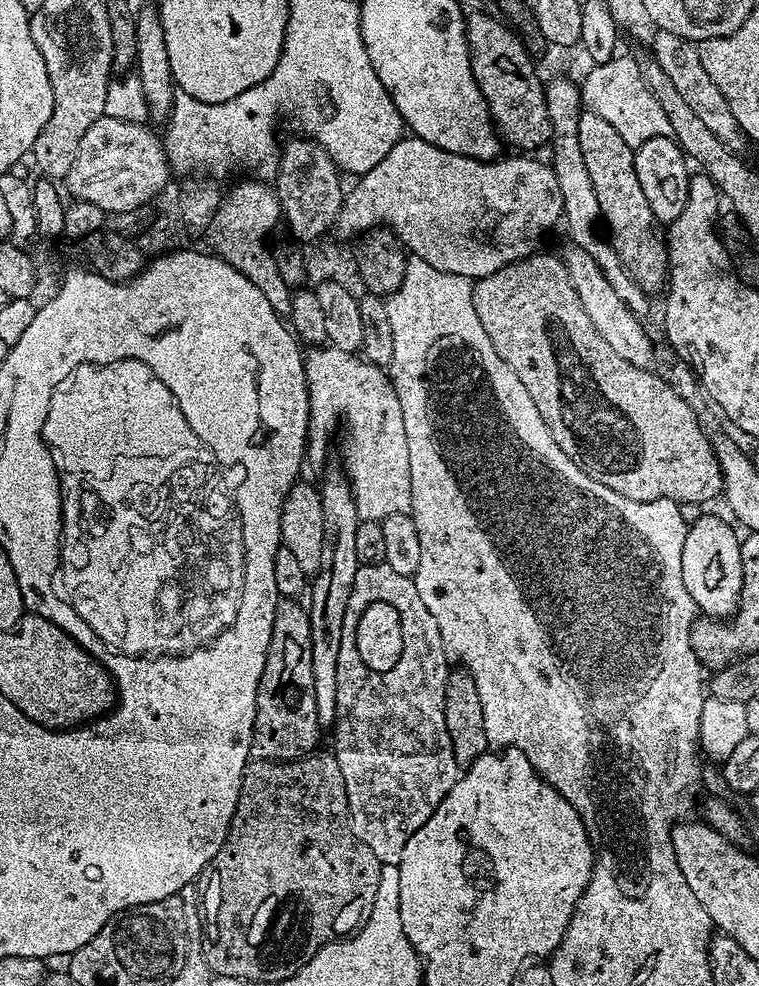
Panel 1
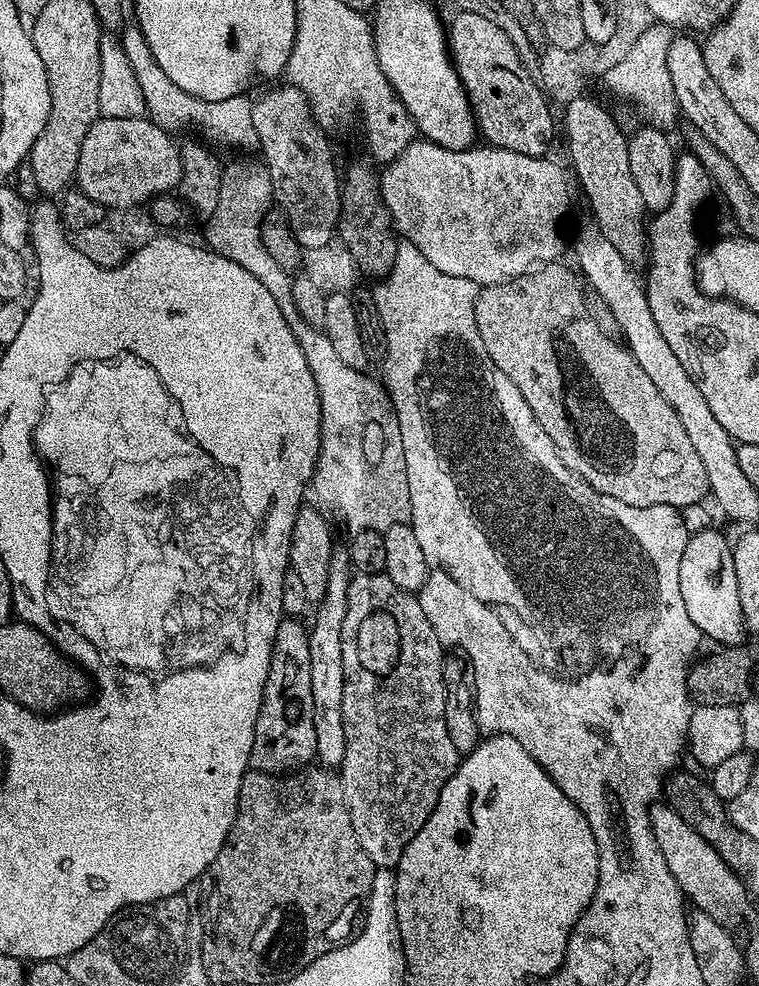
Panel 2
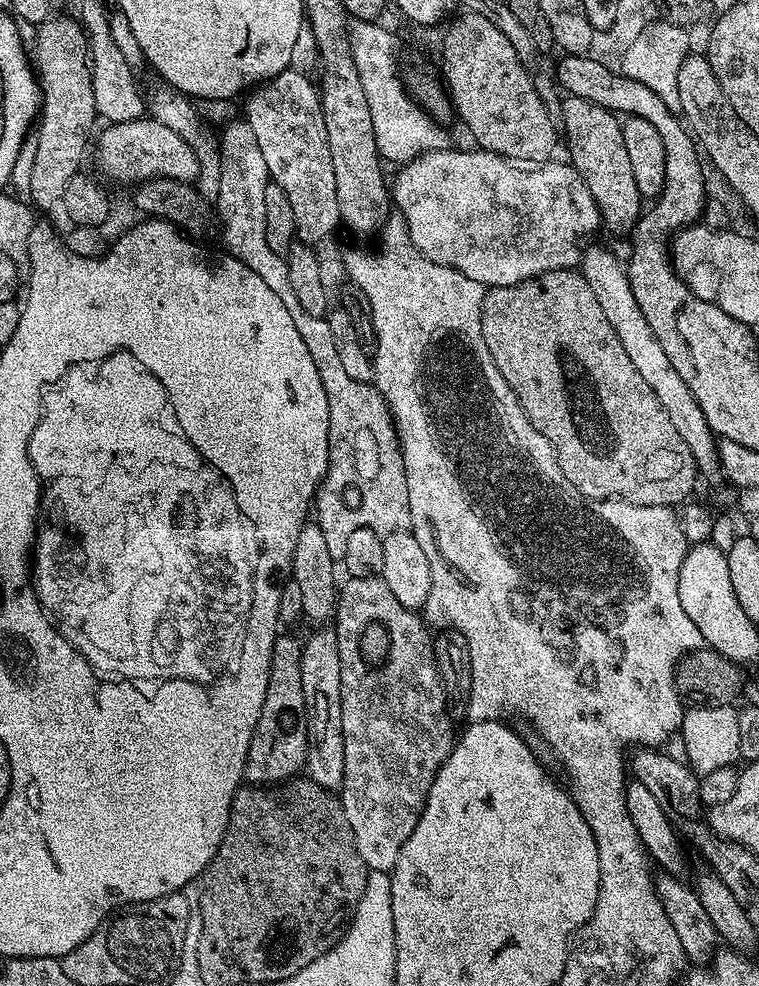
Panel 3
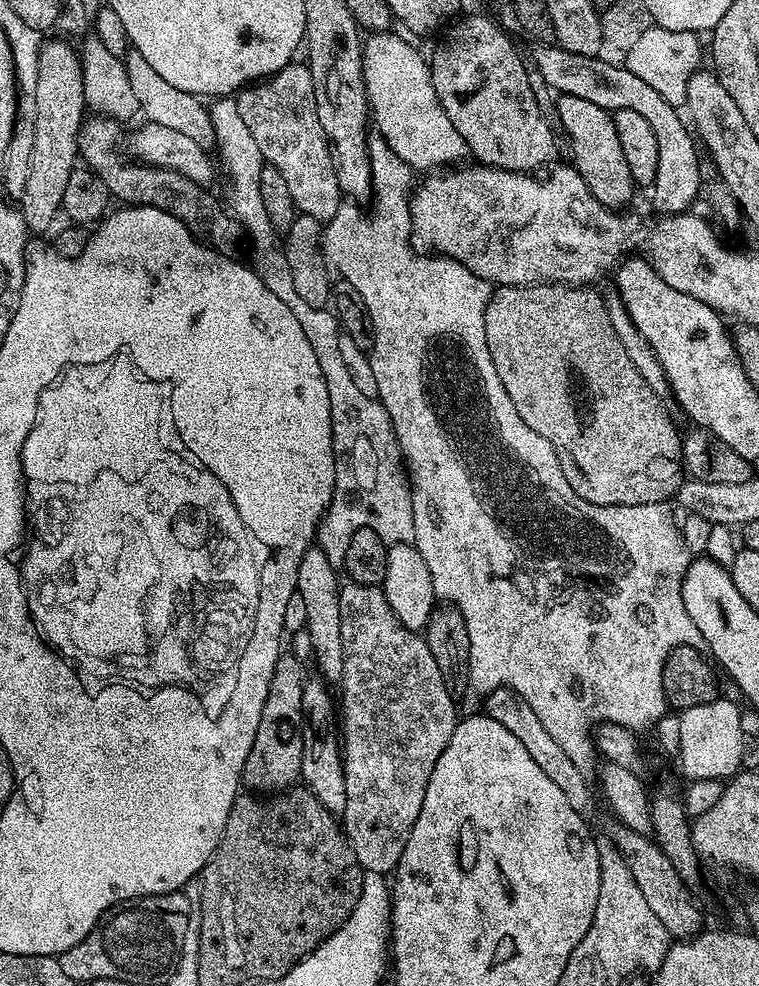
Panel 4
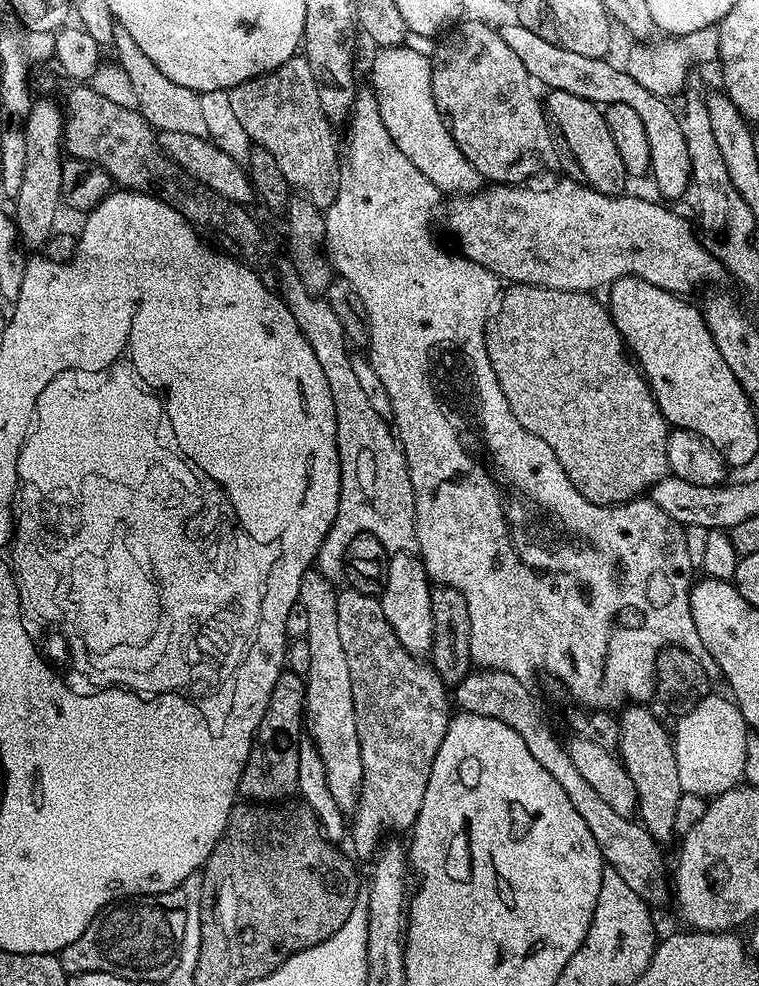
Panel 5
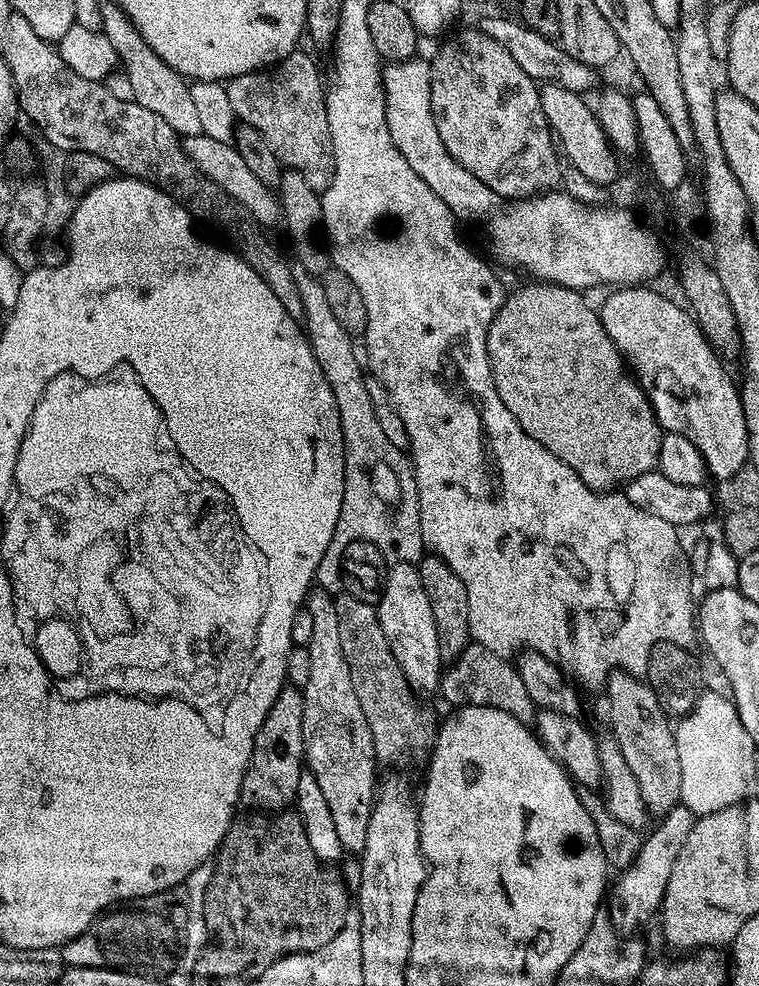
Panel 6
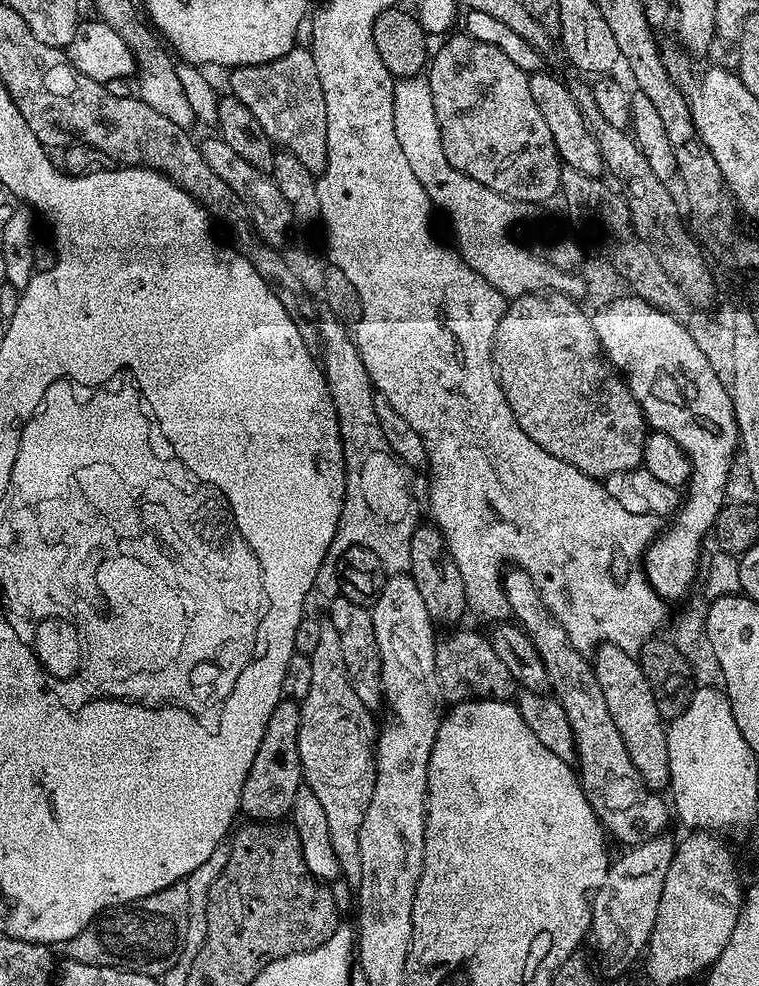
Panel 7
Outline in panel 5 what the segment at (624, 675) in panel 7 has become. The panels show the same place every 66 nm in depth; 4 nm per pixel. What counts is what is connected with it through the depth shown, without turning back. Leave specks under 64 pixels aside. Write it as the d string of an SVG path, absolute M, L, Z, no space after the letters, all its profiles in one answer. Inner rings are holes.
M629 703L618 716L620 740L617 744L619 759L634 782L637 815L644 828L659 844L666 844L676 836L675 815L681 798L681 782L675 743L671 733L664 728L647 705Z

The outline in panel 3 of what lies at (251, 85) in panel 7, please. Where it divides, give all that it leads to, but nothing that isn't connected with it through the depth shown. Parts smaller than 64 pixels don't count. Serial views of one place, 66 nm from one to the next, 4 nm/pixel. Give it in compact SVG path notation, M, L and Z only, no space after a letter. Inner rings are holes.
M289 70L278 74L272 80L263 81L252 94L242 116L248 121L250 130L254 130L254 135L258 137L258 147L262 149L271 183L282 186L282 191L290 201L294 210L296 236L309 246L319 245L319 240L326 239L335 228L339 229L341 222L338 186L334 182L334 162L330 158L330 142L326 138L326 122L317 85L313 81L311 84L302 73Z

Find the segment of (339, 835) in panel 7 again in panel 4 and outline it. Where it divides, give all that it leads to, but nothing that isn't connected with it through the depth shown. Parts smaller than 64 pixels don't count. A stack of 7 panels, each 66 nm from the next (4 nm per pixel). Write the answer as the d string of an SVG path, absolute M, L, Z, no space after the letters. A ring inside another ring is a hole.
M311 546L302 554L298 565L298 582L296 595L302 598L306 605L306 628L312 643L314 664L320 667L319 675L328 682L339 682L342 678L342 610L340 609L340 590L342 580L339 580L338 569L330 566L326 554L318 546Z

